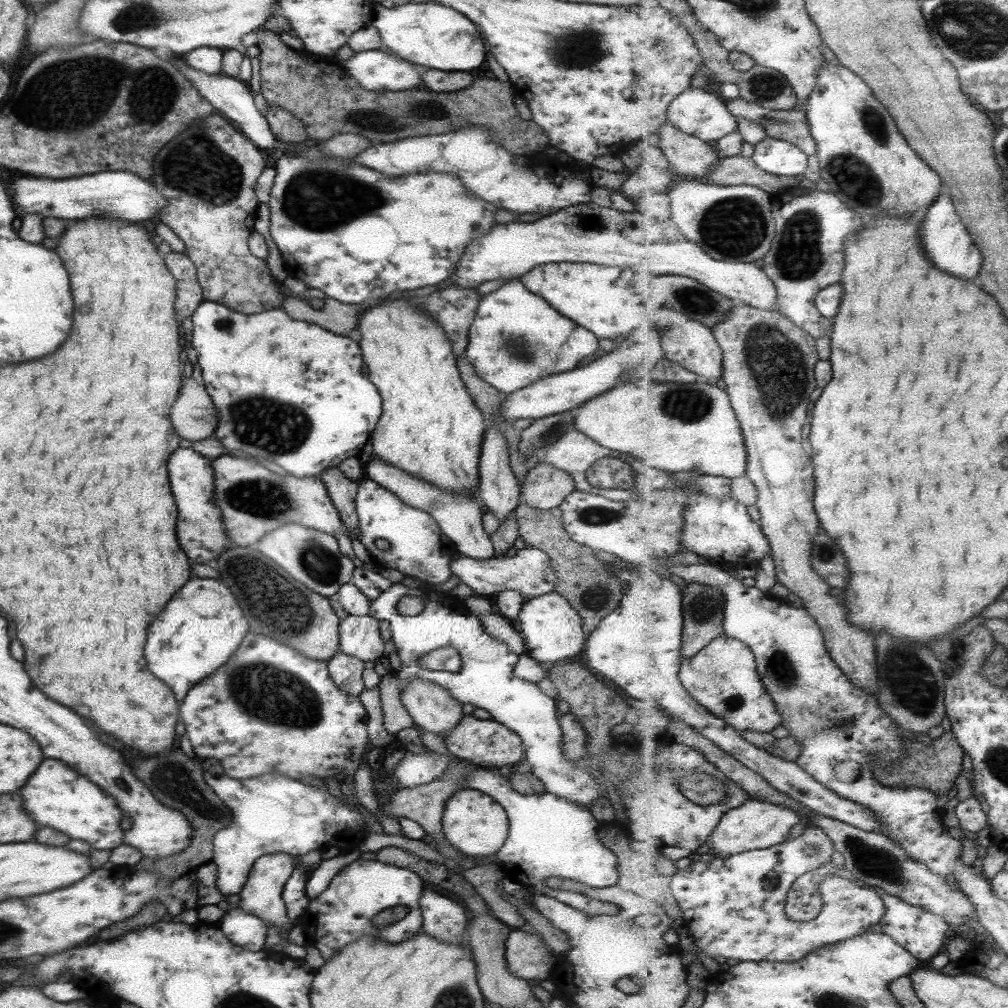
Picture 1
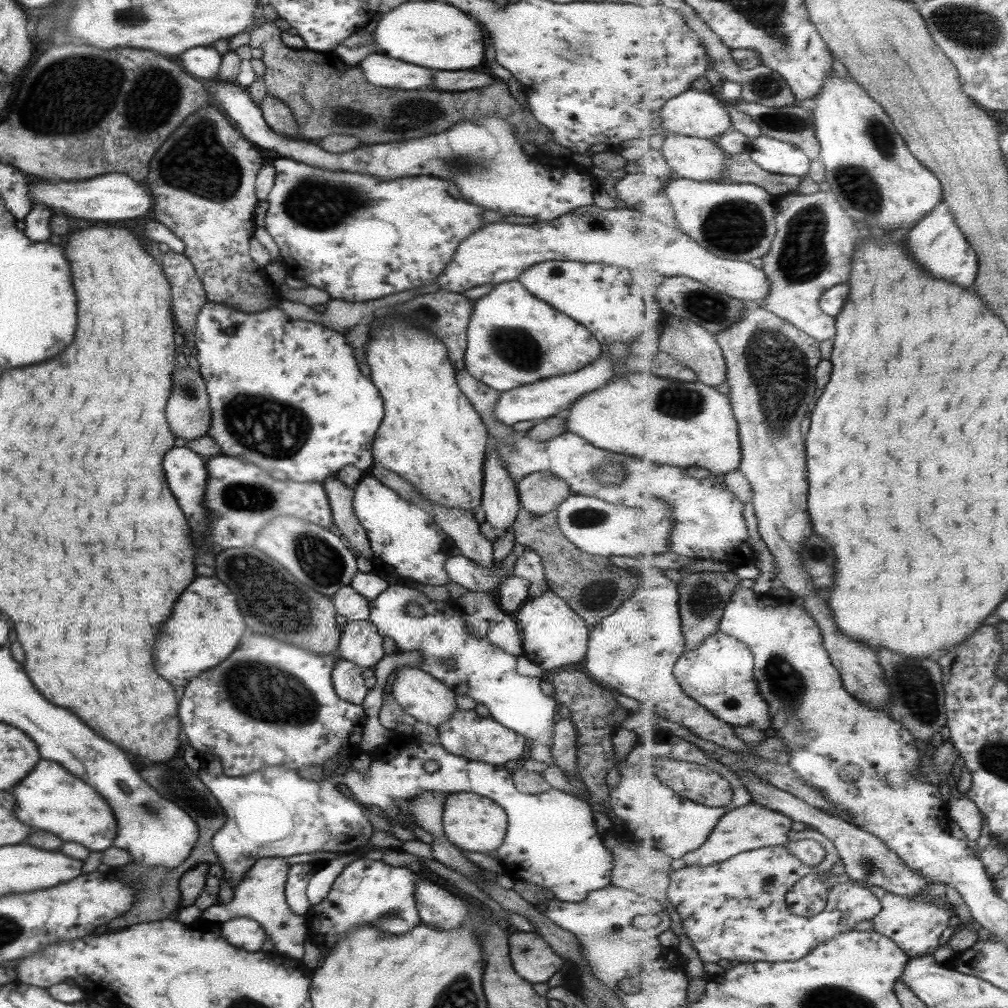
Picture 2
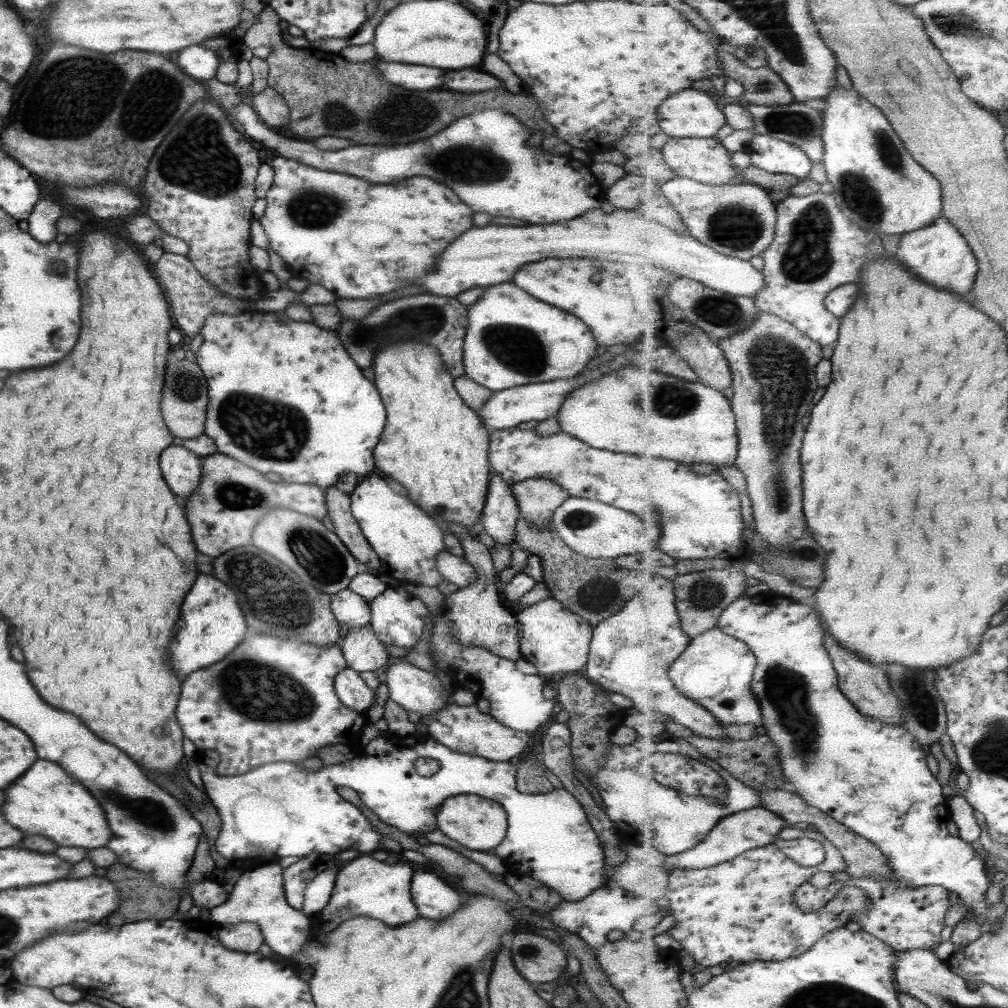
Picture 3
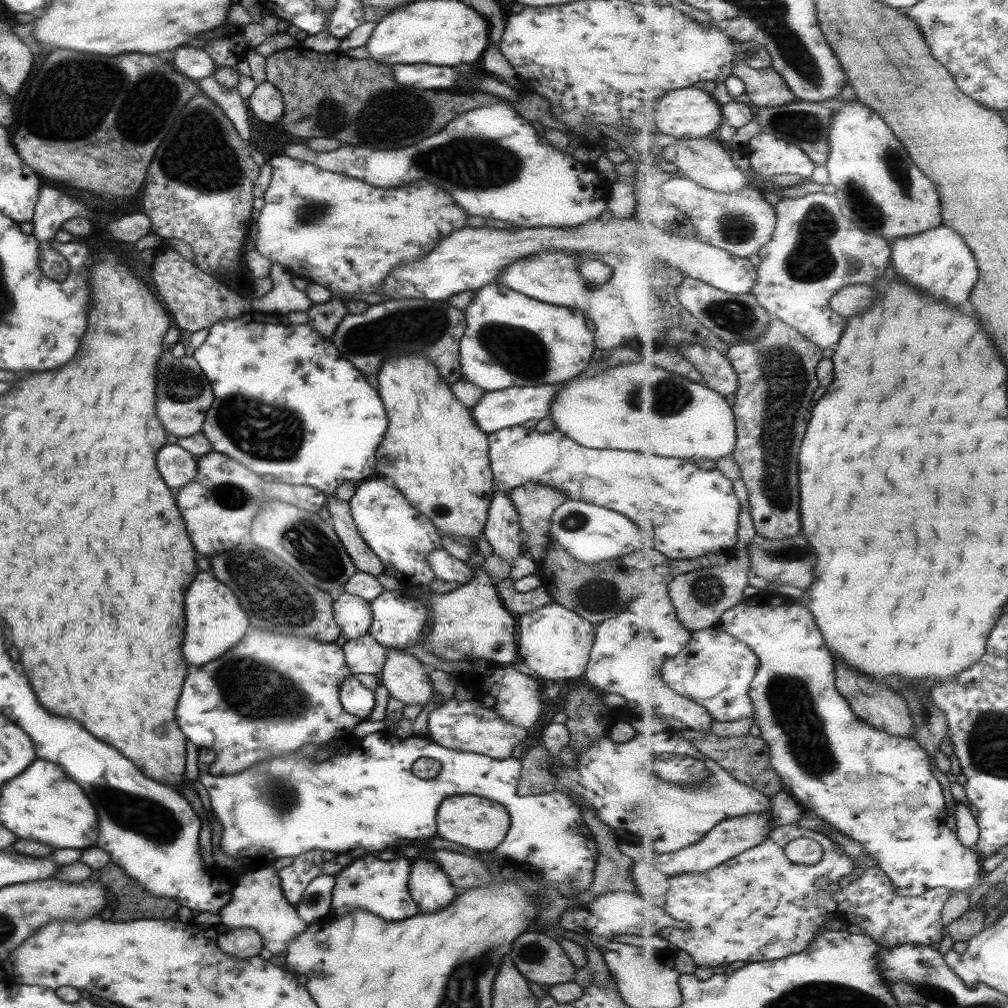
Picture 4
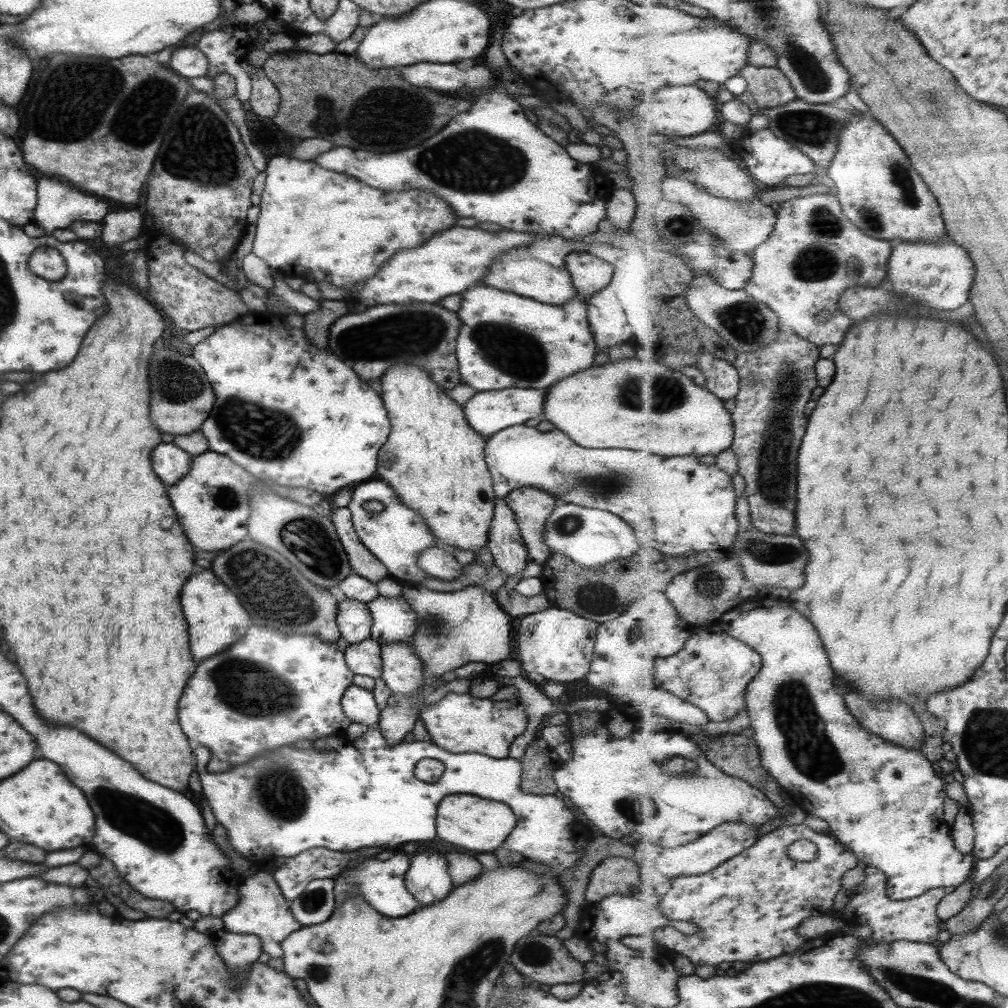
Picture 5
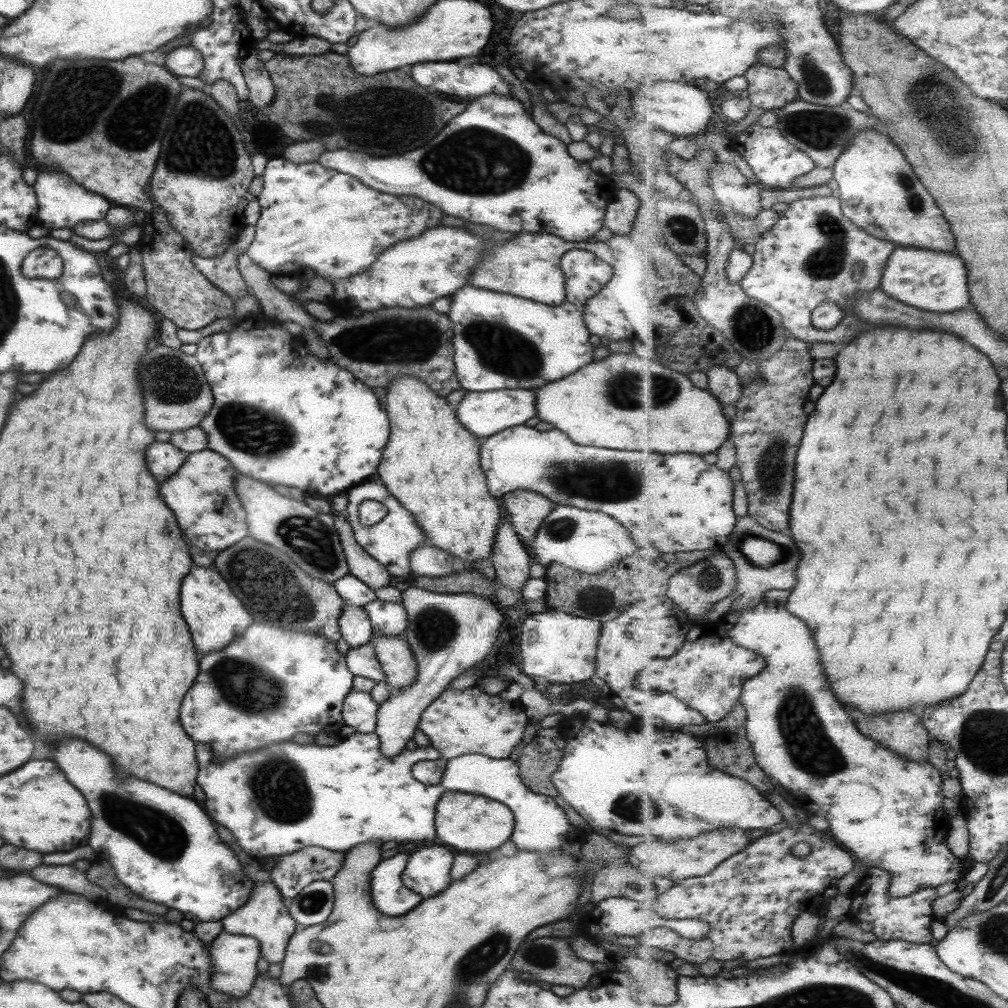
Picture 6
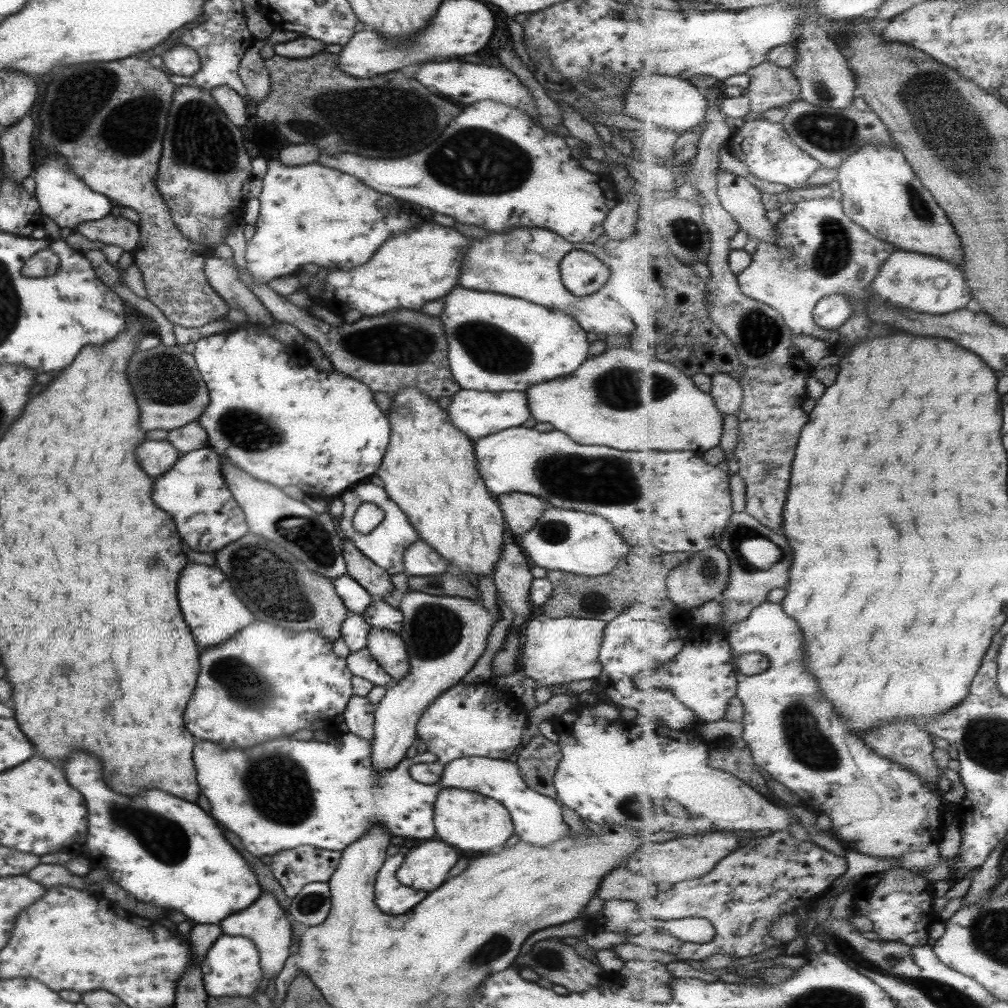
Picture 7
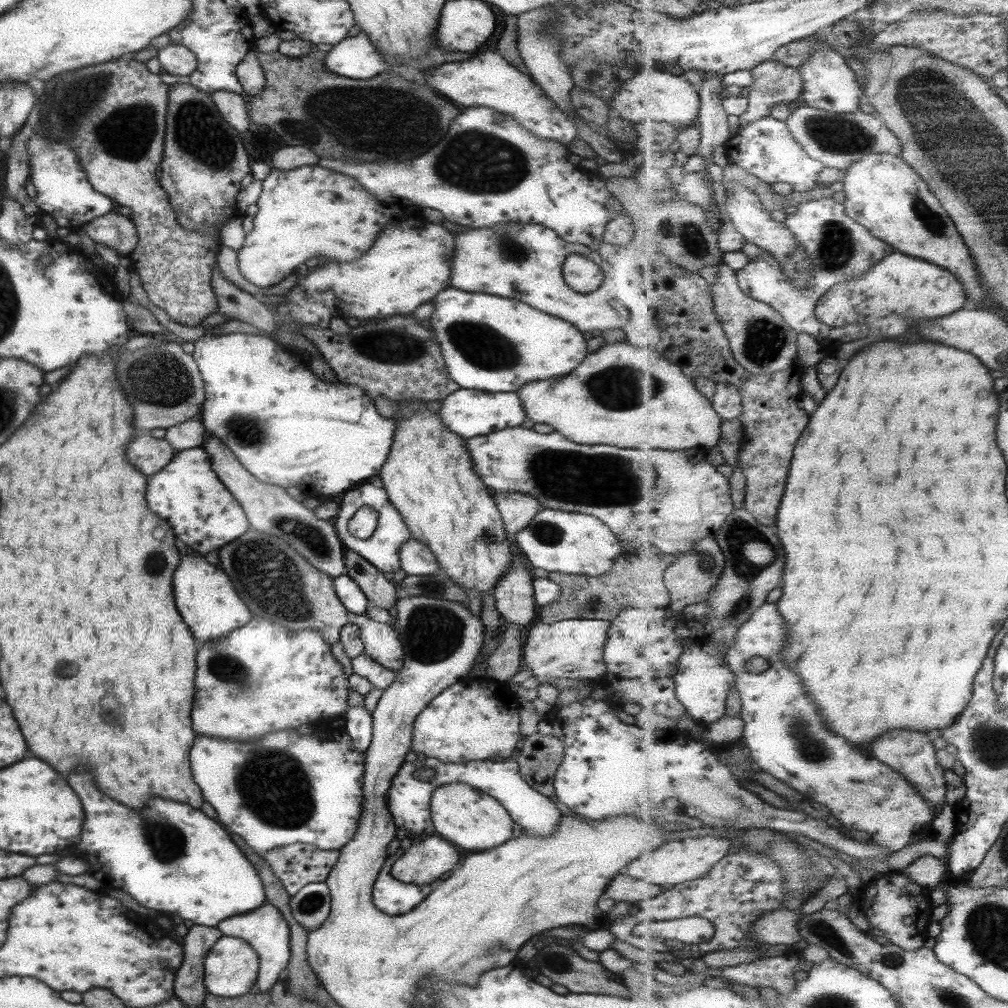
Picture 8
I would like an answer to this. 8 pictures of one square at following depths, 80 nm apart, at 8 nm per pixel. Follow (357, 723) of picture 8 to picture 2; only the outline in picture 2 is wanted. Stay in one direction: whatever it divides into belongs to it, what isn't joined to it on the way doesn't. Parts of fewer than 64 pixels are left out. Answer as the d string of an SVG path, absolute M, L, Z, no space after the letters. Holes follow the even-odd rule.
M337 659L330 675L336 695L344 701L361 705L367 692L362 677L362 669L358 664L345 659Z

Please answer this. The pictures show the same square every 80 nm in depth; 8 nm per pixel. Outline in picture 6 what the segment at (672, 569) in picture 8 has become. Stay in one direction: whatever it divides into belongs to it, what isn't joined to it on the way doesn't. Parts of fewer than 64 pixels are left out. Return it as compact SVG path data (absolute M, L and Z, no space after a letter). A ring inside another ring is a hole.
M722 550L713 551L713 555L709 559L705 559L693 566L681 569L673 575L672 581L669 583L669 590L666 595L680 607L688 617L695 622L701 624L706 621L705 614L723 598L727 598L733 594L738 588L737 569L733 560Z

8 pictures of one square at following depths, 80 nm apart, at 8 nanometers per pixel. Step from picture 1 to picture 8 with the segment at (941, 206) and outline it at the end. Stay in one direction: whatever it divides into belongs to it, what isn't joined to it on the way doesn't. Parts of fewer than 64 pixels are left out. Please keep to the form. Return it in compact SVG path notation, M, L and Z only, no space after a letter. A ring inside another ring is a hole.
M895 251L889 258L884 258L885 262L873 266L873 270L867 276L861 276L851 282L844 280L838 282L824 297L820 298L819 304L816 306L816 317L829 326L842 327L853 322L865 322L865 318L869 318L869 326L873 330L885 330L885 334L889 334L887 338L899 338L897 334L909 334L909 330L913 330L913 326L909 322L913 322L913 318L939 318L939 316L947 316L961 310L967 302L968 294L964 284L945 267L939 266L937 263L919 259L913 255ZM947 278L947 288L939 288L939 282Z

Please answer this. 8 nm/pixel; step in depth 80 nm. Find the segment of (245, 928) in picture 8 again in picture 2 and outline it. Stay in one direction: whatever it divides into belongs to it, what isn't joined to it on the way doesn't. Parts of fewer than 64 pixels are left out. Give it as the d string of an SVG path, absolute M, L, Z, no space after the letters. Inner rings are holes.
M267 857L257 859L244 874L233 892L233 898L228 904L213 904L201 912L200 920L215 922L213 927L233 920L233 918L249 918L261 926L265 936L274 944L274 950L285 954L287 958L303 956L303 942L308 936L308 926L305 918L297 917L289 911L284 898L285 881L290 865L283 857Z

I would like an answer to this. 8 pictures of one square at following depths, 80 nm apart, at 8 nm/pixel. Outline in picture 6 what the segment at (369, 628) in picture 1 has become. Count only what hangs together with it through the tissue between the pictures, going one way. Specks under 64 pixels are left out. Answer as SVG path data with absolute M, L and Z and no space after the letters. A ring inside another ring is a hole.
M370 641L365 644L349 648L343 655L347 670L353 676L362 676L379 682L384 680L379 661L376 659L373 645Z

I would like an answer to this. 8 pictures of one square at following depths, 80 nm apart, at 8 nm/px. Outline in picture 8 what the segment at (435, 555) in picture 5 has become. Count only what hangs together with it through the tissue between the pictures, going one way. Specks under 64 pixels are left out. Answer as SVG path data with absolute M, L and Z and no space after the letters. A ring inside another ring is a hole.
M413 539L406 540L399 547L397 556L401 570L409 576L430 575L440 569L435 556L423 544Z

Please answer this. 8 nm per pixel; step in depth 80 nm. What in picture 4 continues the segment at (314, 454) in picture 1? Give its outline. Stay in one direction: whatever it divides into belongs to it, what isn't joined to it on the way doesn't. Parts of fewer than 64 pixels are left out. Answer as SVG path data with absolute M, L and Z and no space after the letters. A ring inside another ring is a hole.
M250 310L238 318L221 319L214 322L206 334L204 343L193 351L193 360L200 366L205 378L209 381L212 388L213 400L209 405L209 410L205 412L205 420L201 428L202 436L209 442L213 451L232 458L240 465L251 470L257 476L275 476L274 480L290 485L305 485L319 490L326 497L334 494L341 482L353 480L367 480L375 474L375 448L383 440L383 434L387 430L387 416L383 403L379 398L378 392L373 390L363 375L353 366L352 362L347 362L332 343L331 337L322 337L305 322L299 324L289 323L282 314L261 313Z

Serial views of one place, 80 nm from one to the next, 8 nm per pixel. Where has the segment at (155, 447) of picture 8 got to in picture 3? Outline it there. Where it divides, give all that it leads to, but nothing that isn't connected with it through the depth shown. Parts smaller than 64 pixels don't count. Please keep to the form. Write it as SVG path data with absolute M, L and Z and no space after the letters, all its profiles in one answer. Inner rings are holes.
M169 446L159 456L159 468L169 490L181 500L197 490L201 479L201 458L181 446Z

